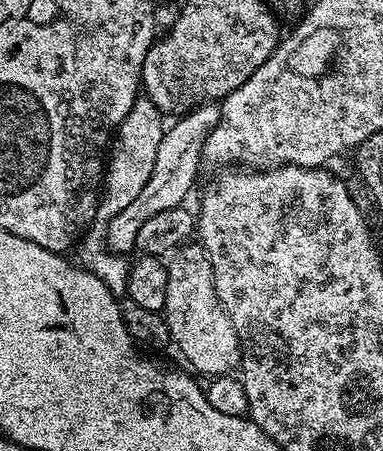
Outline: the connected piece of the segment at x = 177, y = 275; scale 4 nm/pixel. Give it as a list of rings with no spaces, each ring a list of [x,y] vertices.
[[[186,242],[168,257],[167,267],[167,302],[163,315],[169,327],[170,341],[174,345],[177,343],[178,350],[185,355],[186,362],[190,364],[188,367],[194,373],[206,372],[209,378],[232,373],[241,363],[241,339],[235,334],[235,326],[231,326],[227,310],[219,302],[207,254],[201,249],[200,243]]]

